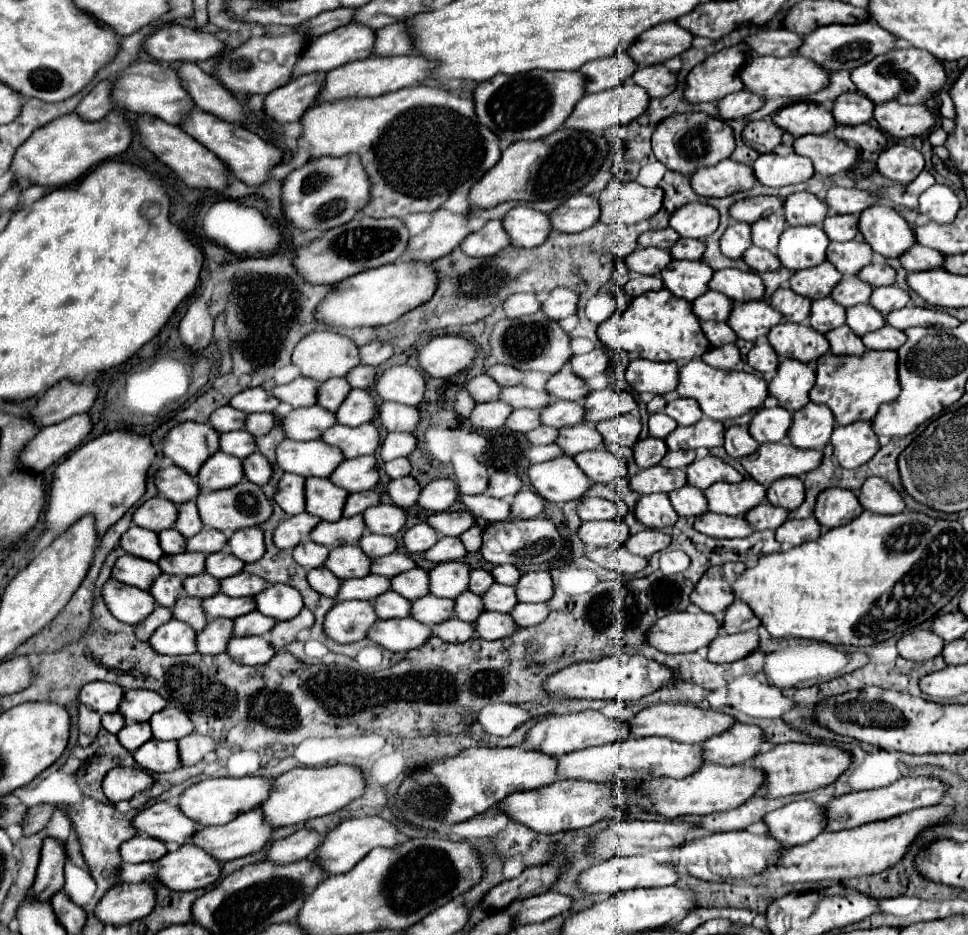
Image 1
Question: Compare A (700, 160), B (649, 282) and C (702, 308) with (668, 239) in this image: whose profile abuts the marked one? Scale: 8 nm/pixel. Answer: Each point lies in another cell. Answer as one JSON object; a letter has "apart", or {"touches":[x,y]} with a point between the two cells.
{"A":"apart","B":"apart","C":"apart"}

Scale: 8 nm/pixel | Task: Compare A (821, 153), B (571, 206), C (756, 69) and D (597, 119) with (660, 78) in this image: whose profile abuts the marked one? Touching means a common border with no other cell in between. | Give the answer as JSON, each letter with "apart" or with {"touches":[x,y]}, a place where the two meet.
{"A":"apart","B":"apart","C":"apart","D":{"touches":[641,87]}}

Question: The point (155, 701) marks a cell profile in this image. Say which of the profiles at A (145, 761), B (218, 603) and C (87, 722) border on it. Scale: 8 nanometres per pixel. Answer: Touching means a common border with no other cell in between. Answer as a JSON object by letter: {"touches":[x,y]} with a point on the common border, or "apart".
{"A":"apart","B":"apart","C":"apart"}

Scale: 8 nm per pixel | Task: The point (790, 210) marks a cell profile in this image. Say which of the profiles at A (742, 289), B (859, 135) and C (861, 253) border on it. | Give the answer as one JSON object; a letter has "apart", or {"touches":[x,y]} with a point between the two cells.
{"A":"apart","B":"apart","C":"apart"}

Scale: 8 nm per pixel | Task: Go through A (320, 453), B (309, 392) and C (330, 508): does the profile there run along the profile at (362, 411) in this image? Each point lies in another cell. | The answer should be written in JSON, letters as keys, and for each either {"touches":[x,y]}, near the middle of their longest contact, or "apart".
{"A":"apart","B":"apart","C":"apart"}

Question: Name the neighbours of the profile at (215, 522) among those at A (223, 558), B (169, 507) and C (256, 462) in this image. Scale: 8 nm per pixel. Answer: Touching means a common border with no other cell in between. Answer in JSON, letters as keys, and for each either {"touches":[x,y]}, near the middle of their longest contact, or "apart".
{"A":"apart","B":"apart","C":{"touches":[253,482]}}

